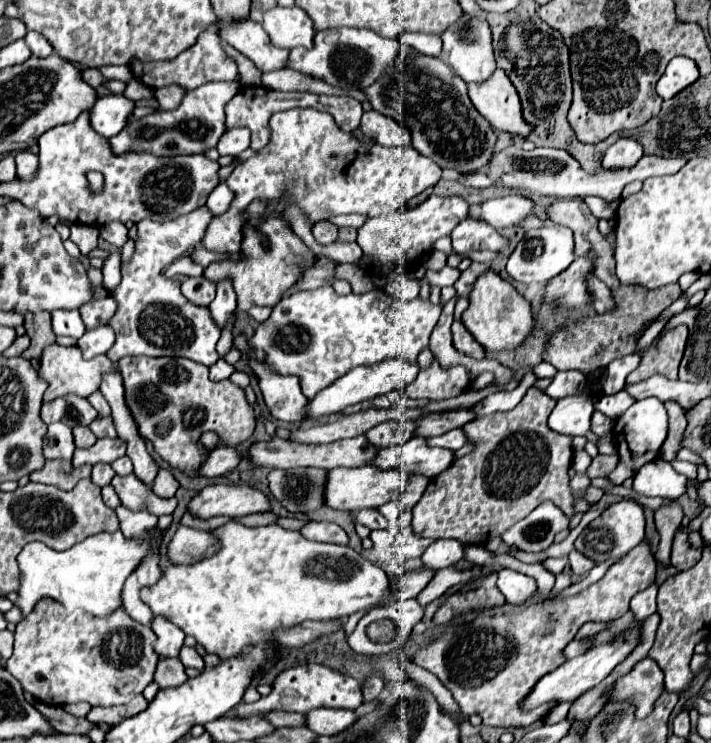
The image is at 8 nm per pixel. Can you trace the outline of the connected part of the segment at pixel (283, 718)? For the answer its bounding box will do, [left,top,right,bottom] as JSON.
[267,712,305,726]

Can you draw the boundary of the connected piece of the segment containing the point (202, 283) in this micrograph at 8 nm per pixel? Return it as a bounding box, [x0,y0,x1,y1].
[181,276,215,306]

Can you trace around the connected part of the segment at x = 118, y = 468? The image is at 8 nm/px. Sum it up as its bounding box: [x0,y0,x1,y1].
[111,456,133,476]

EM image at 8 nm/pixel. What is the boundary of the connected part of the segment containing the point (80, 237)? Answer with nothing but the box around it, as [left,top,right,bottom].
[71,224,99,256]

